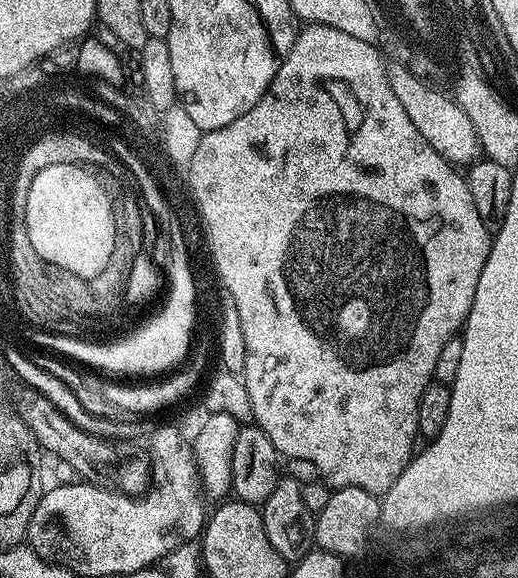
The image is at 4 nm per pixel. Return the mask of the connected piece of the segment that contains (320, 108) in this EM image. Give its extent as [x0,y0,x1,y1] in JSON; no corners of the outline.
[191,23,494,494]

